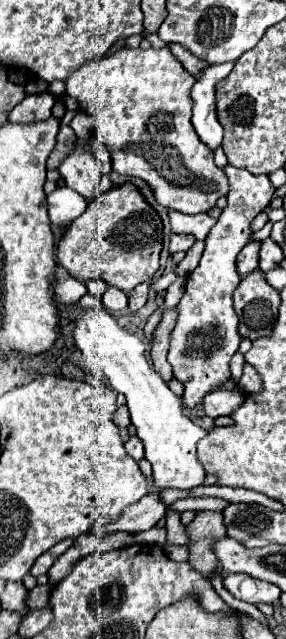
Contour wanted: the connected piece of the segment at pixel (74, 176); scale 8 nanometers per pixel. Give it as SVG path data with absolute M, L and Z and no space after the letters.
M74 150L58 168L60 178L72 190L76 190L86 204L98 198L98 182L100 182L100 164L90 150L78 152Z

